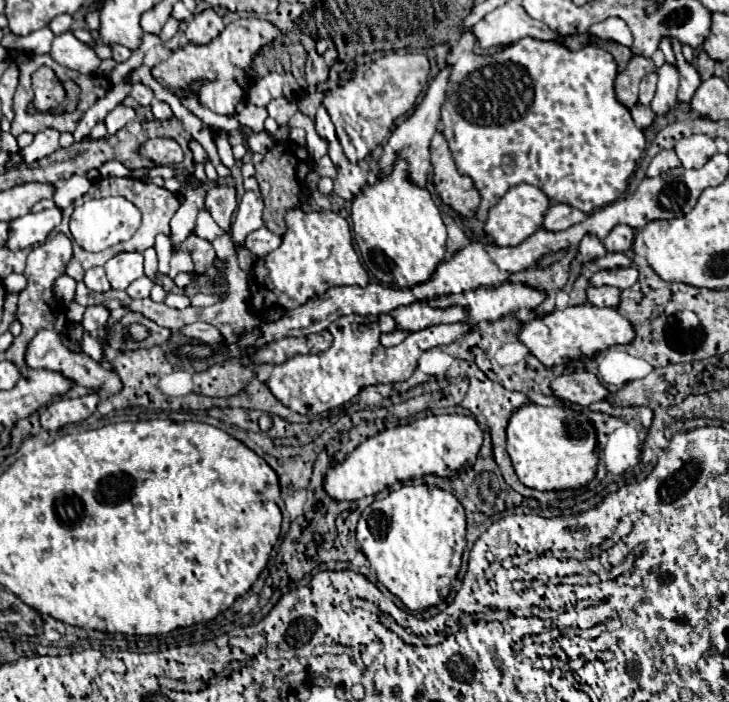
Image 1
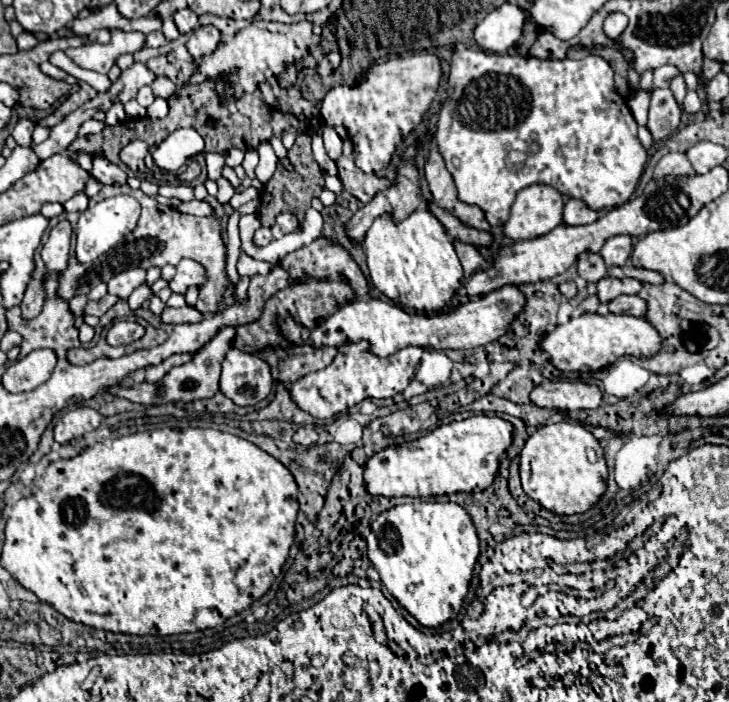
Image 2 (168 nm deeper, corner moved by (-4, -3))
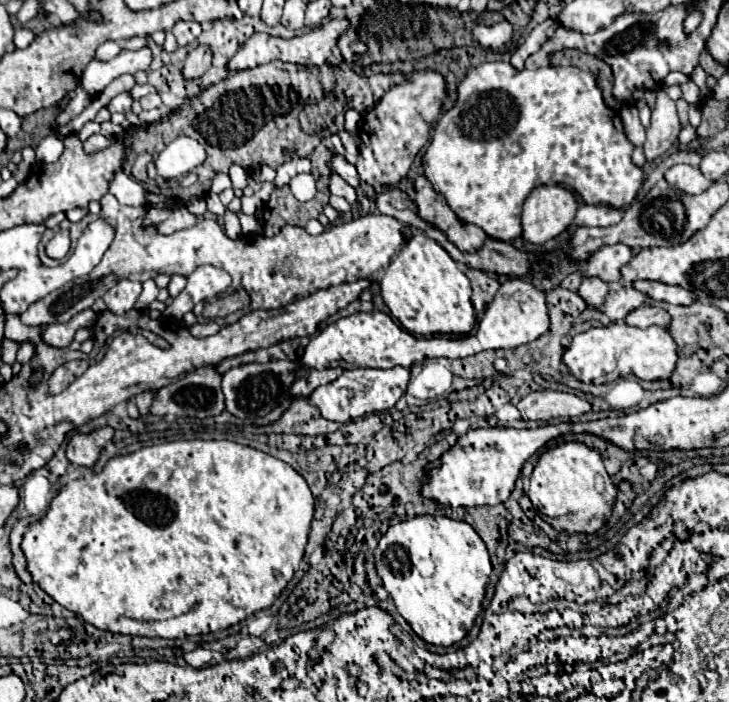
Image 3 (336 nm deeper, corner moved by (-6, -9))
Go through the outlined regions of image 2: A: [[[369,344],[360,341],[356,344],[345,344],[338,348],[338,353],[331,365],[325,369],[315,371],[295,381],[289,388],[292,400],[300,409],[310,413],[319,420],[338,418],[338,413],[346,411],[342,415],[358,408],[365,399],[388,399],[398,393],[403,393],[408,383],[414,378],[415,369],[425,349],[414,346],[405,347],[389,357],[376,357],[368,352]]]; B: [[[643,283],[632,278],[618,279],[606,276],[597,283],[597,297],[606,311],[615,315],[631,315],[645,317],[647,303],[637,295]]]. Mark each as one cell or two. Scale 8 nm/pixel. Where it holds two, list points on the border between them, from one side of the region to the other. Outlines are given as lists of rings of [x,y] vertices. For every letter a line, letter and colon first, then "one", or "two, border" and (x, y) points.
A: one
B: two, border (636, 295), (620, 294), (605, 308)

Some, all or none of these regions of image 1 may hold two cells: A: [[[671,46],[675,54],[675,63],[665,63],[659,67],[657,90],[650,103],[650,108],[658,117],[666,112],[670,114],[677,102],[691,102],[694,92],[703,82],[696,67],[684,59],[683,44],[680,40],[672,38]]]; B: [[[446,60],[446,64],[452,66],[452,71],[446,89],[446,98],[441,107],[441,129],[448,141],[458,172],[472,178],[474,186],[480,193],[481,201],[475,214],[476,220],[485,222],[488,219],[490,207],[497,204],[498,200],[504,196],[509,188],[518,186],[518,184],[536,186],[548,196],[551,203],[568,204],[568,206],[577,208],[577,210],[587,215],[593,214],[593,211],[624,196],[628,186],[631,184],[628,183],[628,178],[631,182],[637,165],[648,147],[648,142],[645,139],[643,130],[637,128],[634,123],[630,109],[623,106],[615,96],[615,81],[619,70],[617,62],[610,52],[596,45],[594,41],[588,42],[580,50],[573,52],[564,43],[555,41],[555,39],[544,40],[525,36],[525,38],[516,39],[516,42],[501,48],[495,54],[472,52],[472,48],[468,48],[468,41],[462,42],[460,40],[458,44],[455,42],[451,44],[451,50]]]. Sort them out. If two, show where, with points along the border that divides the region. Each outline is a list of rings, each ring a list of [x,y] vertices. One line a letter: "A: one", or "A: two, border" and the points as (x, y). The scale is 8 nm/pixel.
A: two, border (675, 63), (674, 65), (679, 75), (676, 91), (676, 99), (678, 101)
B: one

